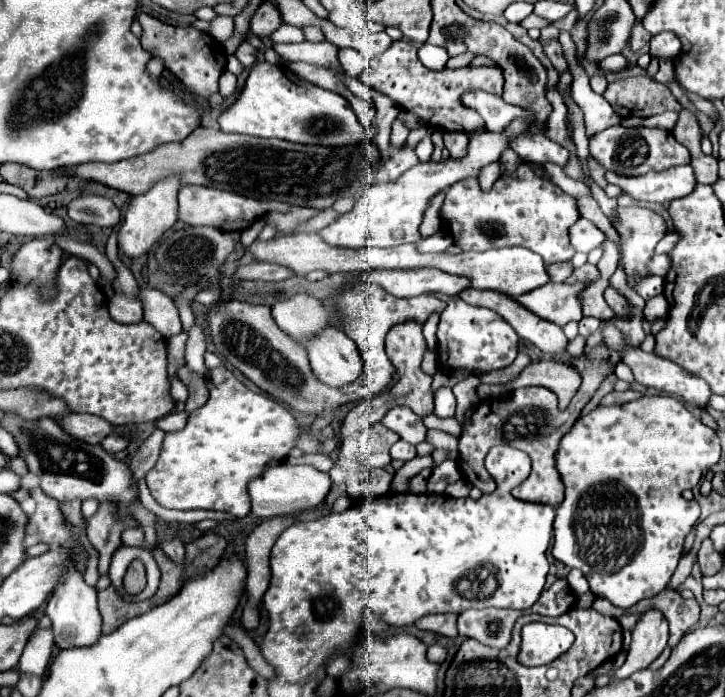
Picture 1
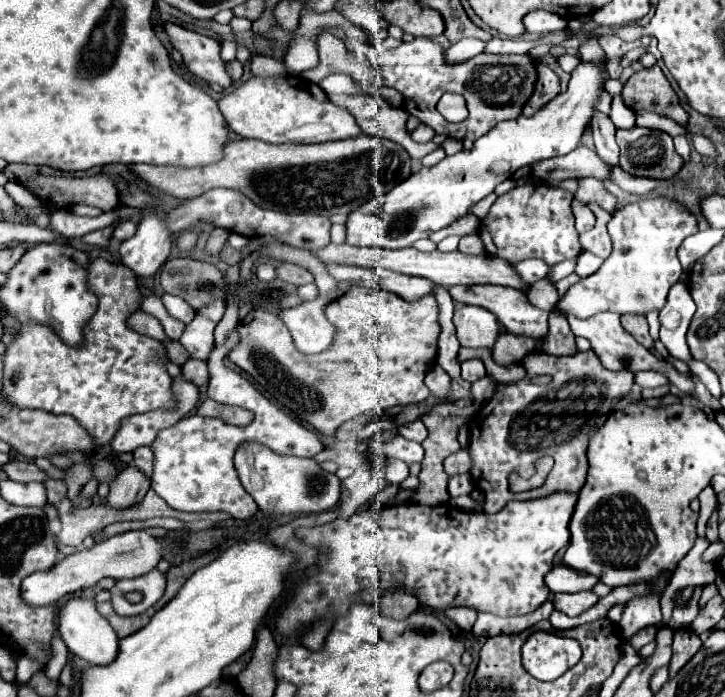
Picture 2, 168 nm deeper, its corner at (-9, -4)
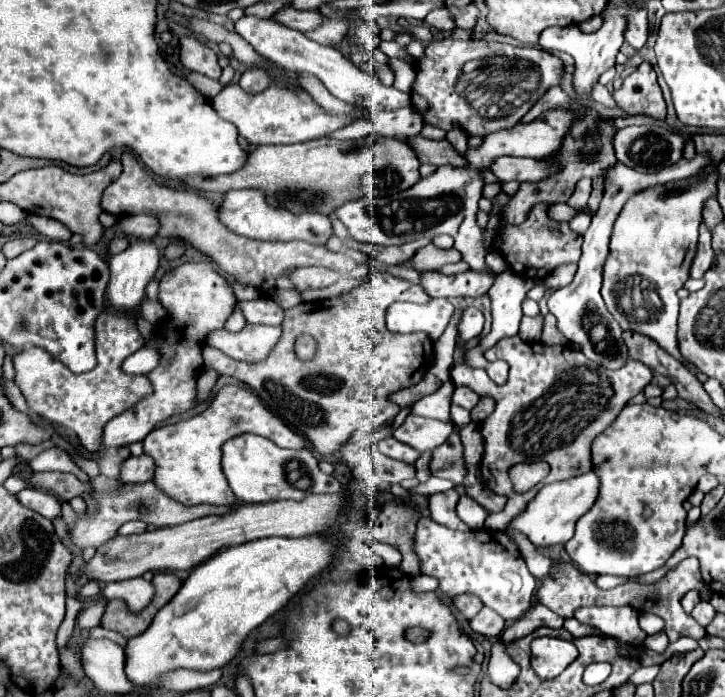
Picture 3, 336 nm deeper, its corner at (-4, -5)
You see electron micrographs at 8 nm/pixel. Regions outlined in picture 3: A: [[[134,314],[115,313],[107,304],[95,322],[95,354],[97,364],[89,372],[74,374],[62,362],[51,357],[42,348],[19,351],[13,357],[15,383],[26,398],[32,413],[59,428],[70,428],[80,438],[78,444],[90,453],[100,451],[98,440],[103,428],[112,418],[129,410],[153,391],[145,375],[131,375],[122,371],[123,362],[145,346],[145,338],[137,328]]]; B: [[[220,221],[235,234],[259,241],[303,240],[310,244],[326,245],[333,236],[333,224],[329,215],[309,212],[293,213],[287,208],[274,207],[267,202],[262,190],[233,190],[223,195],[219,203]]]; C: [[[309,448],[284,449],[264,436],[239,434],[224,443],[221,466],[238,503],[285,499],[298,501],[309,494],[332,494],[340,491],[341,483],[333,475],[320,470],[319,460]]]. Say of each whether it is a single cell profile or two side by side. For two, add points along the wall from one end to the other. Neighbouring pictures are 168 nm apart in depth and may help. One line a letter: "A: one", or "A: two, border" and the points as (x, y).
A: one
B: one
C: one

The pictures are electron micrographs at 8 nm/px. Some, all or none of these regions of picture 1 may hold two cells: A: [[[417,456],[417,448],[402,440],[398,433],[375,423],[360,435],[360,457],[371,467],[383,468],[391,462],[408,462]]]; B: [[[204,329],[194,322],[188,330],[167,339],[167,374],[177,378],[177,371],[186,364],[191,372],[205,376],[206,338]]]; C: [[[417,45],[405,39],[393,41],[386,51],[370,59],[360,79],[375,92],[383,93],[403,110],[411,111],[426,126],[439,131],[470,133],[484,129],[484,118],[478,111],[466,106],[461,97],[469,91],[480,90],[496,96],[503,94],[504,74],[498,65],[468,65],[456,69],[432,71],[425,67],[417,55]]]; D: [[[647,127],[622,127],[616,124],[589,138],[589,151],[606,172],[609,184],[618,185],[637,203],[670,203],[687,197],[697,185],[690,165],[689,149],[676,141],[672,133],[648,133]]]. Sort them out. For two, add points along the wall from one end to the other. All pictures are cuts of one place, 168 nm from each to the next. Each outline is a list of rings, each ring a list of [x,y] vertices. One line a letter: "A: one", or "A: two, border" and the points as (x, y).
A: two, border (400, 439), (398, 438), (388, 450), (393, 461)
B: two, border (183, 332), (186, 336), (184, 347), (185, 363)
C: one
D: two, border (689, 164), (677, 164), (670, 168), (649, 171), (635, 176), (622, 175), (606, 170)

